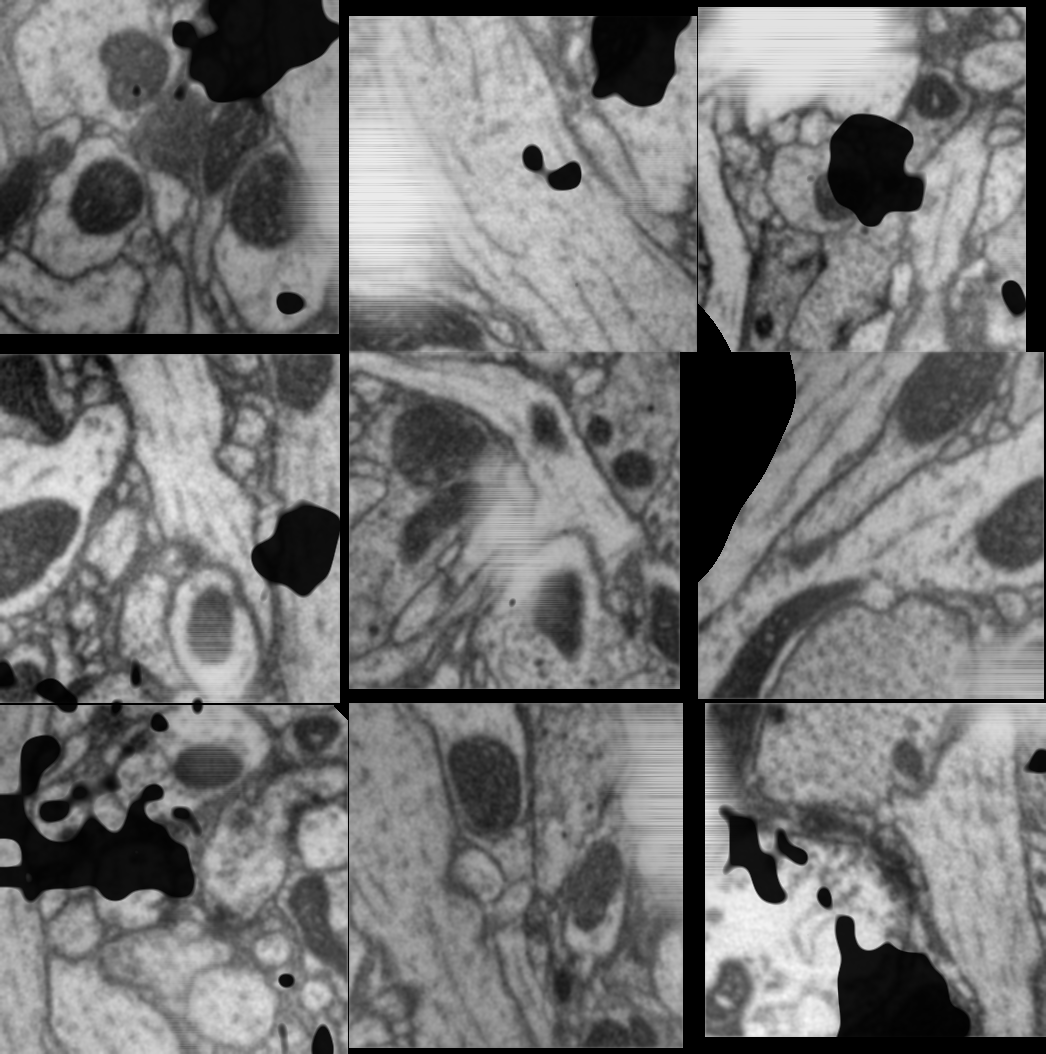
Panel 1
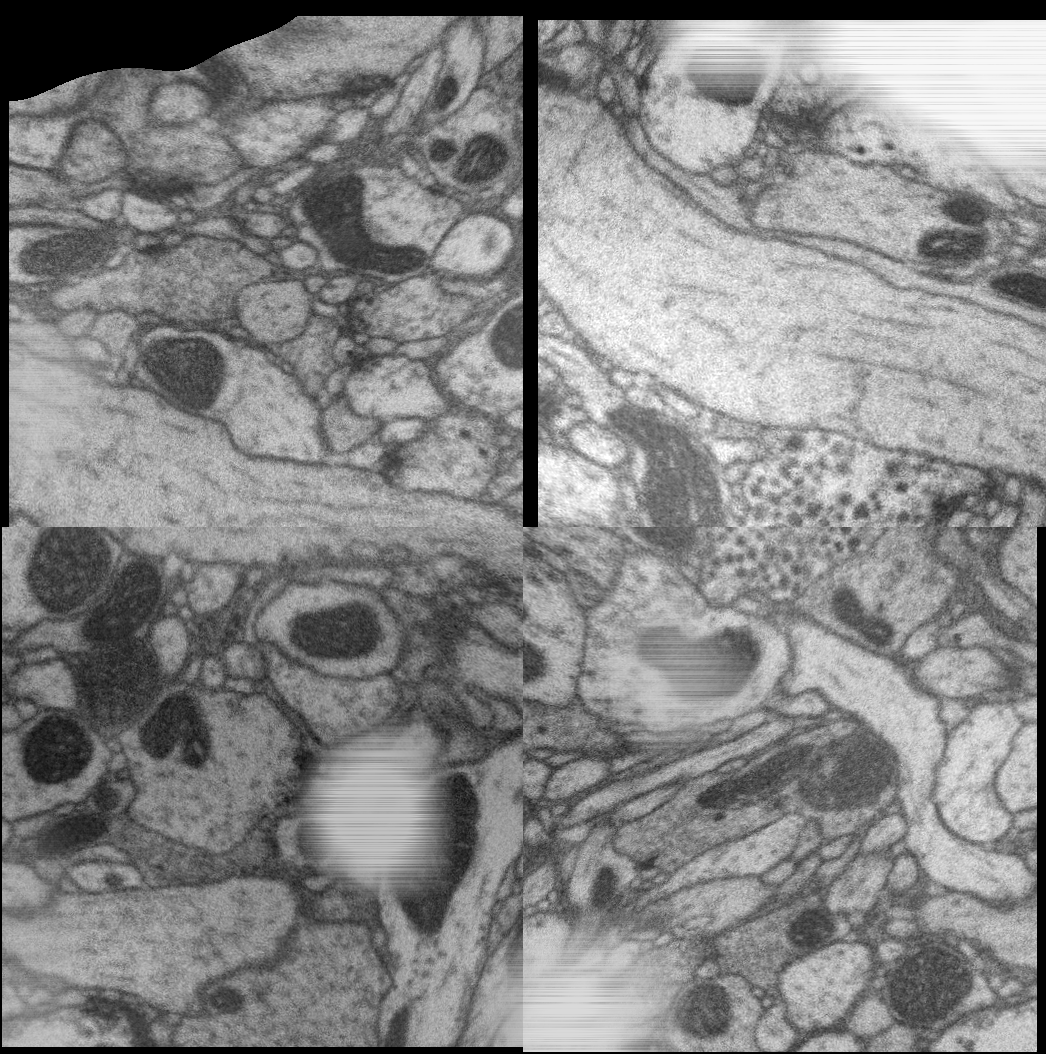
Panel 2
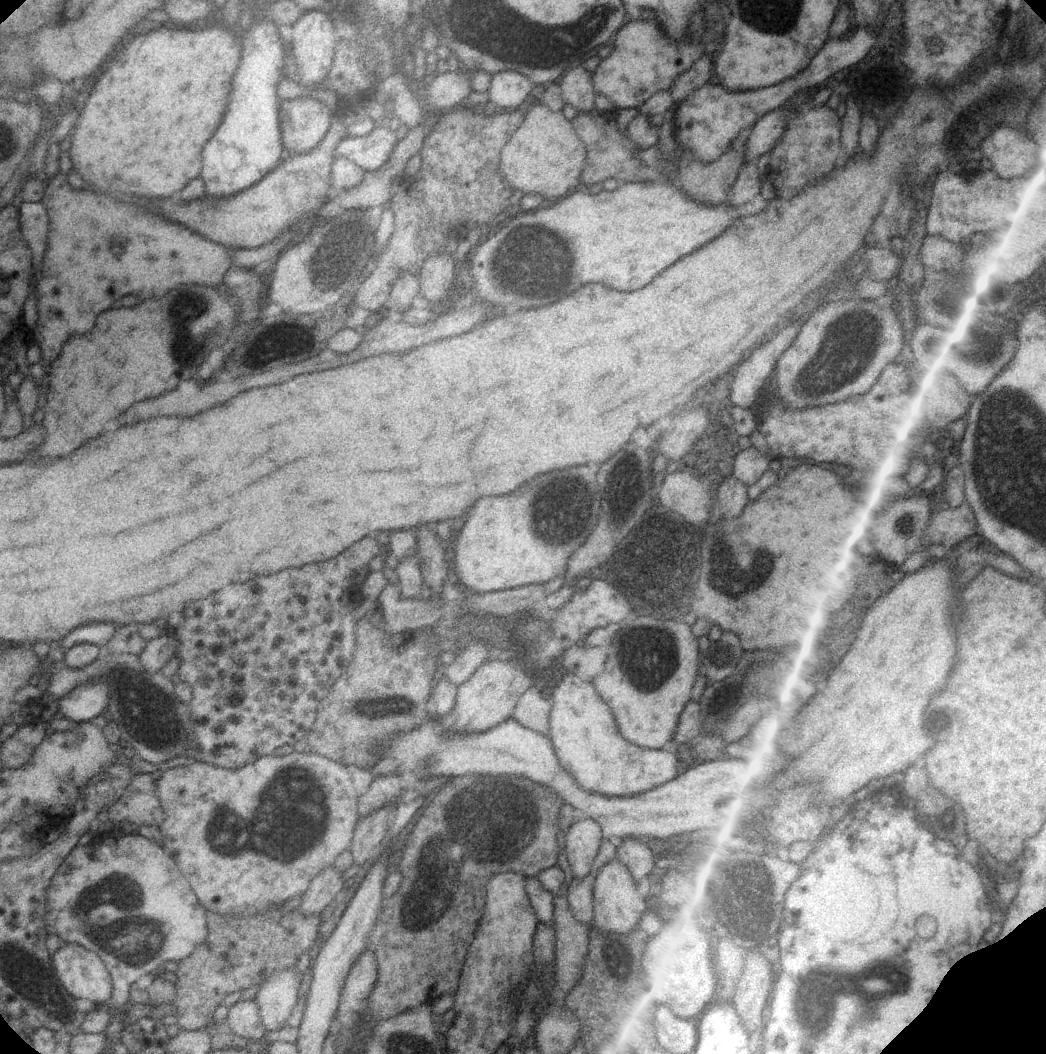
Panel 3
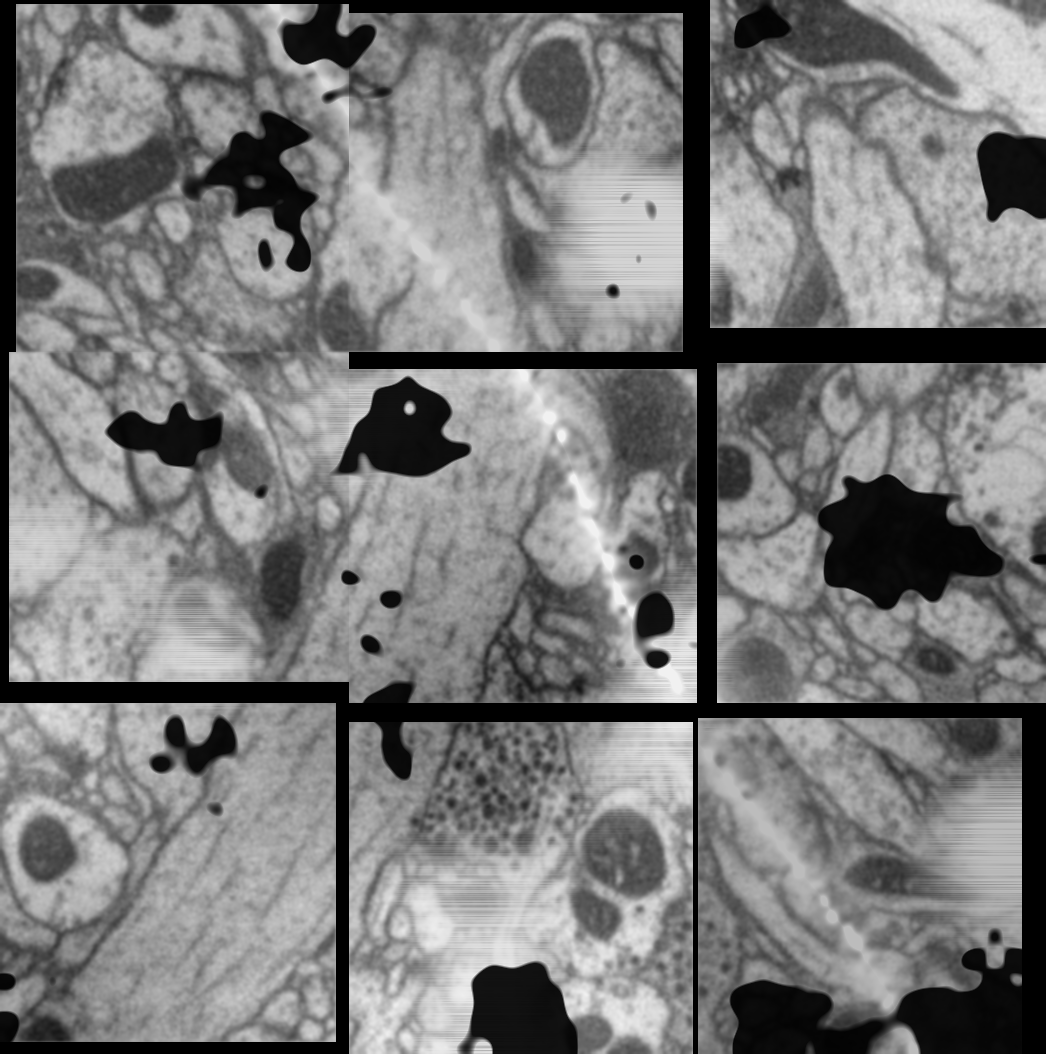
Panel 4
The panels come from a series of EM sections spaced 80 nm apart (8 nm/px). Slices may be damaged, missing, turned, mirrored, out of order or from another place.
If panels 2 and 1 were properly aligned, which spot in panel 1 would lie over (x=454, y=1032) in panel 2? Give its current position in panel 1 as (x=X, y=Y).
(x=869, y=506)

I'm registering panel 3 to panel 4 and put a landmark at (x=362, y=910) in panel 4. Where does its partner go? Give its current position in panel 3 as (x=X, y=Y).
(x=68, y=625)

